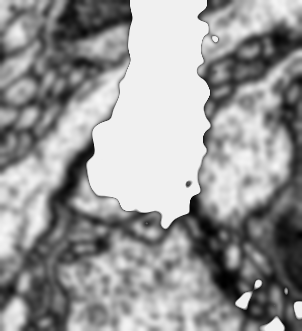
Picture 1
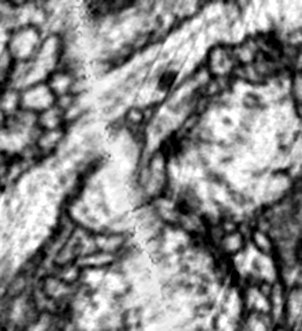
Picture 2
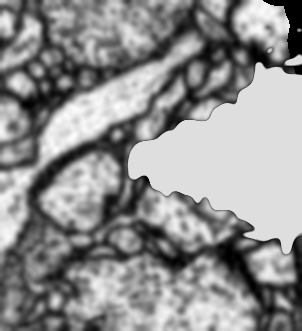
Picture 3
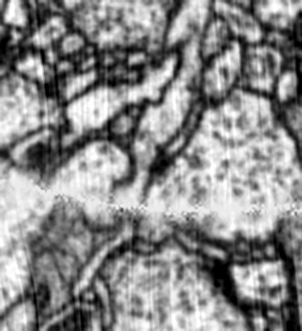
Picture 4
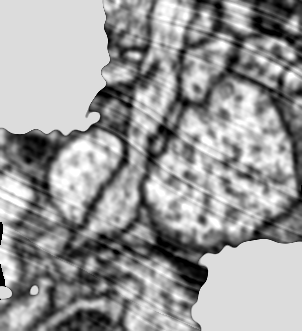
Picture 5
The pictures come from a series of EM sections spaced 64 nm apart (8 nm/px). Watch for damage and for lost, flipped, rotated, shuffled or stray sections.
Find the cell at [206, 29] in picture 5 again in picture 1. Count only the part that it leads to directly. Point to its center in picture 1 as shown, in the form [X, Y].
[220, 74]

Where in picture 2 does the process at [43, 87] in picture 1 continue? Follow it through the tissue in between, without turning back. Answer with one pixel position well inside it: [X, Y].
[61, 84]

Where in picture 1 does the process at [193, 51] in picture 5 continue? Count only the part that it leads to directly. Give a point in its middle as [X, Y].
[251, 51]

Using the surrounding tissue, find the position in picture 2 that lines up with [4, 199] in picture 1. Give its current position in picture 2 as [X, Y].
[19, 208]

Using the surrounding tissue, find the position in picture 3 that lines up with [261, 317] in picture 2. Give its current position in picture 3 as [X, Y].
[282, 317]

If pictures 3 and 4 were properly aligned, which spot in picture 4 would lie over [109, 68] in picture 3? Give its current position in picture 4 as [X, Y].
[128, 55]

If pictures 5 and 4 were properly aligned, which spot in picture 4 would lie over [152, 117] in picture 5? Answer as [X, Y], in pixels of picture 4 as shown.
[161, 130]

